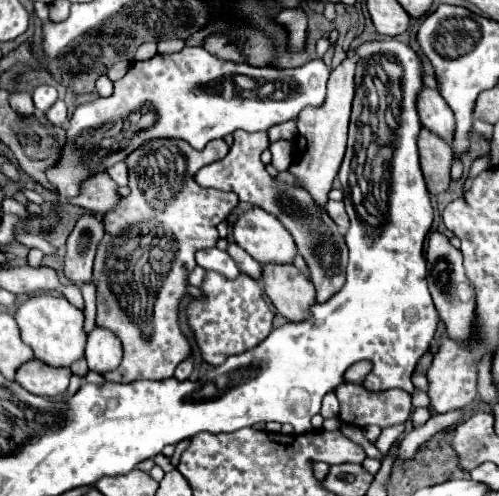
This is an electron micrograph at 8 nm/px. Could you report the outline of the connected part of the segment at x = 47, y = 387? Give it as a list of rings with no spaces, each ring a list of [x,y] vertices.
[[[28,360],[16,372],[16,382],[26,388],[30,394],[60,398],[68,390],[72,370],[70,368],[54,368],[44,364],[42,360]]]

